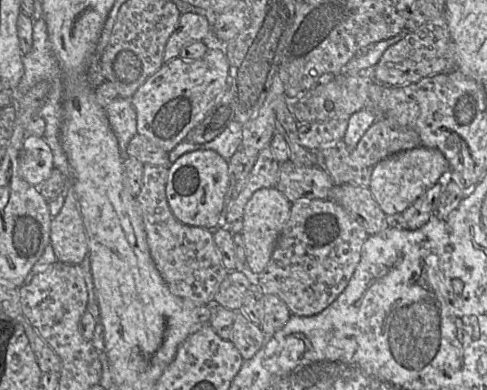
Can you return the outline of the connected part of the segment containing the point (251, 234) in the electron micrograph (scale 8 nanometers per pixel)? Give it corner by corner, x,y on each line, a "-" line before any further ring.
275,187
254,192
243,213
242,235
245,244
246,266
254,275
268,265
283,228
290,218
292,203

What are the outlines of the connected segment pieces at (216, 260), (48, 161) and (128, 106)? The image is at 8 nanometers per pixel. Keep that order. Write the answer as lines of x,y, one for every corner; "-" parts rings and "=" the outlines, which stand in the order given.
144,164
141,189
135,197
141,210
150,255
175,296
196,304
214,304
228,271
222,264
213,231
181,223
173,215
166,198
168,167
=
26,135
18,166
21,178
37,188
50,176
54,169
53,154
43,137
=
117,97
105,107
110,126
118,140
122,158
128,158
127,146
137,134
137,114
131,98

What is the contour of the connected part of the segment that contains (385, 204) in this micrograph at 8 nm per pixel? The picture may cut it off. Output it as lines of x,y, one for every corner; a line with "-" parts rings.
419,146
381,160
372,172
369,189
385,215
393,217
402,213
438,181
447,179
449,171
449,162
438,149

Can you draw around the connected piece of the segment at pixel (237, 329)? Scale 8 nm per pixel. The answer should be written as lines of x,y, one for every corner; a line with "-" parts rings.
241,310
234,311
235,319
230,341
240,352
243,361
253,358
266,341
259,325
254,324

